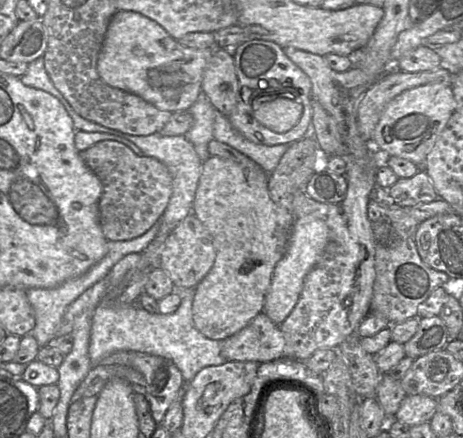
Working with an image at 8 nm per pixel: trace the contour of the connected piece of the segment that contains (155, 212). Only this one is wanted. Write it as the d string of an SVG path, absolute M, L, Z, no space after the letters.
M116 141L97 142L79 154L102 183L99 221L107 241L139 237L163 216L173 186L172 176L163 163L152 157L137 156L129 147Z

